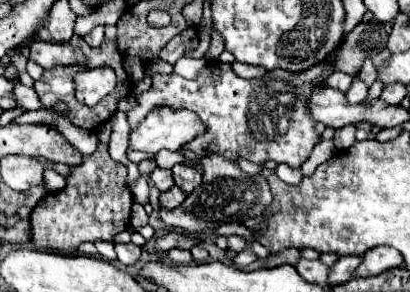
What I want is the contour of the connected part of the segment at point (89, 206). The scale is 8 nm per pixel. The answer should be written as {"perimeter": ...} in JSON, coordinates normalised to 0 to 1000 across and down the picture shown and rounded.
{"perimeter":[[[239,497],[234,524],[210,531],[205,558],[190,572],[176,572],[176,599],[161,620],[161,640],[141,661],[117,661],[102,675],[102,688],[78,723],[78,839],[88,853],[127,853],[141,866],[180,866],[195,832],[205,825],[278,825],[278,805],[302,791],[317,764],[317,709],[322,709],[322,661],[302,647],[307,620],[307,572],[283,558],[263,531],[259,497]]]}

